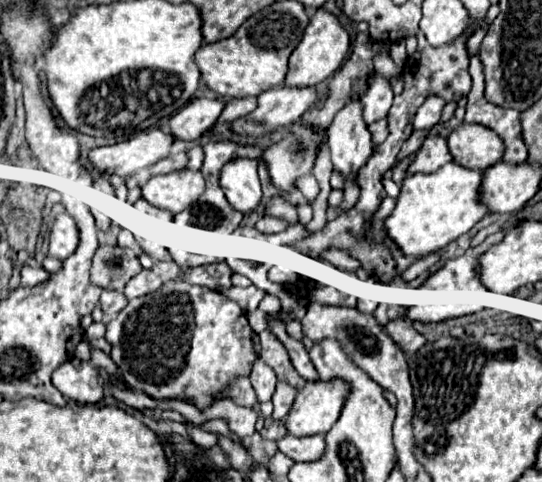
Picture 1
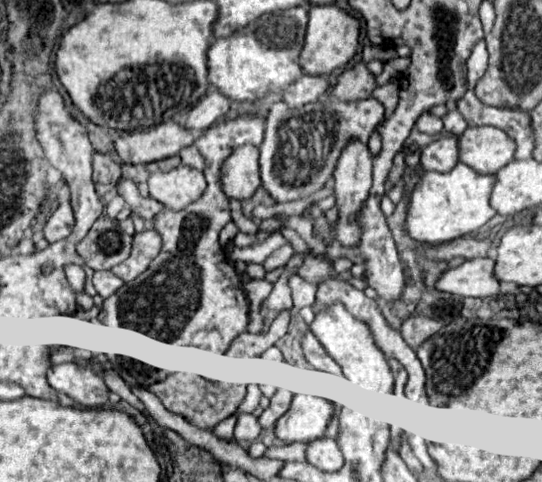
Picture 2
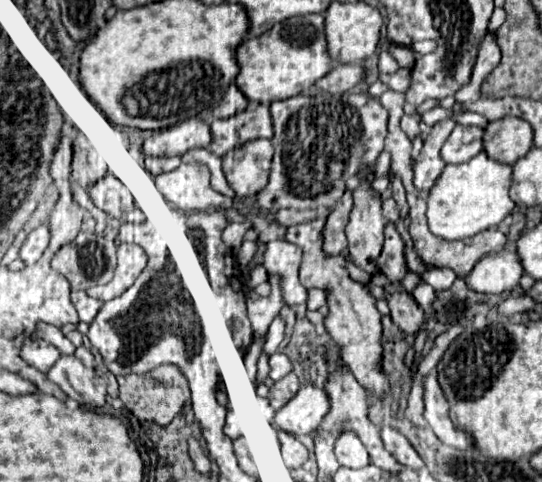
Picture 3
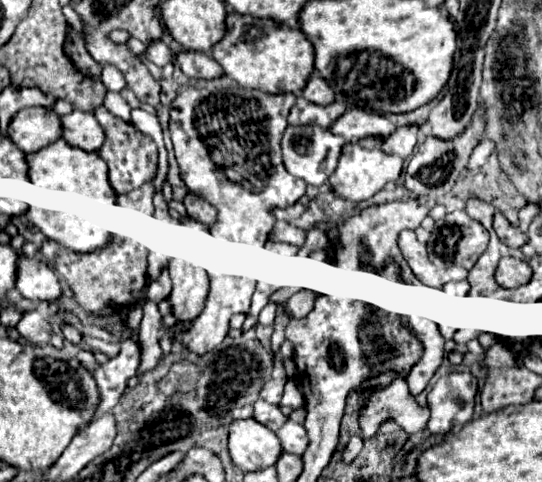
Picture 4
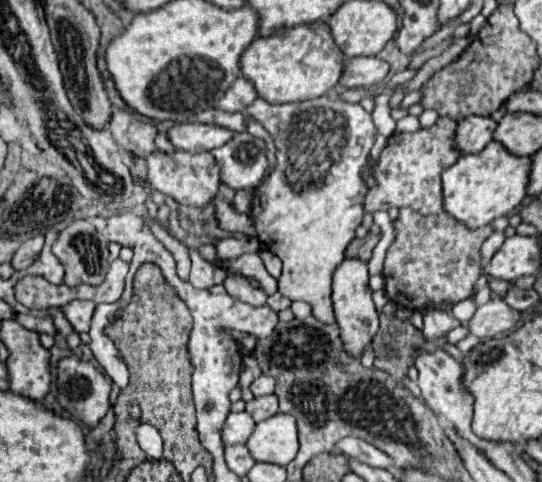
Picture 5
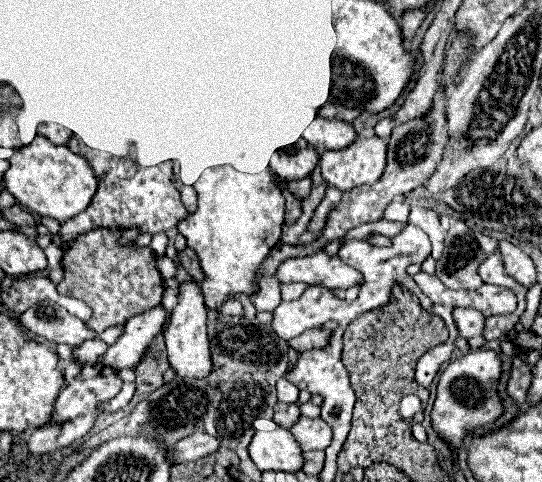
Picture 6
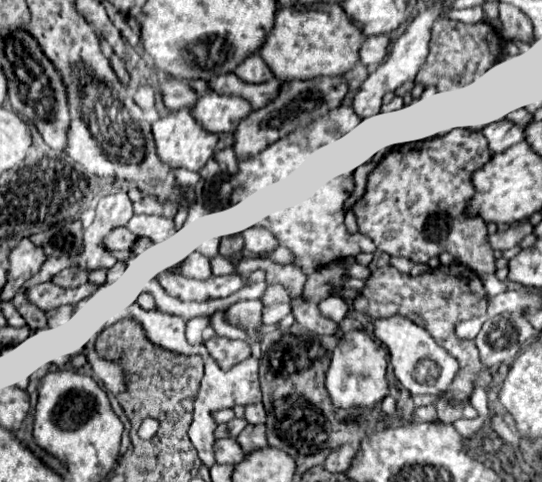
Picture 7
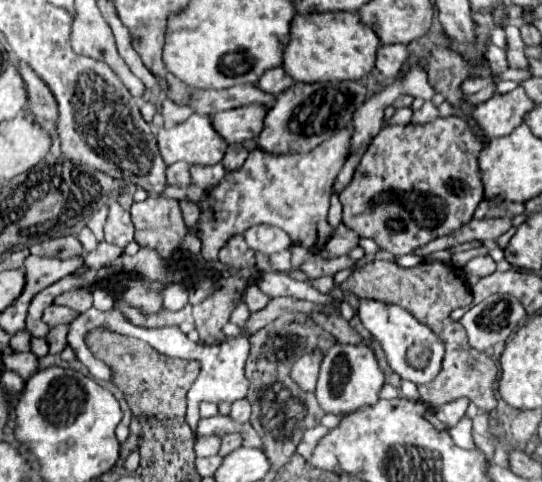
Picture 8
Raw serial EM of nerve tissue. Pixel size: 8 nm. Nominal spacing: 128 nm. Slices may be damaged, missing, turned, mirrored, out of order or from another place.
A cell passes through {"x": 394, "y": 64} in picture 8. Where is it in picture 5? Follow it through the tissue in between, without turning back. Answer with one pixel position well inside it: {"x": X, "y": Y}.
{"x": 363, "y": 72}

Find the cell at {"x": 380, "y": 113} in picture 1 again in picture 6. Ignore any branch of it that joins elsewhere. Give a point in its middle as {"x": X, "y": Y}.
{"x": 239, "y": 216}

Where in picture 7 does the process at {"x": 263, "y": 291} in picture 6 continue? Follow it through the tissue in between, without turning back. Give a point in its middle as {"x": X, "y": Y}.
{"x": 274, "y": 314}

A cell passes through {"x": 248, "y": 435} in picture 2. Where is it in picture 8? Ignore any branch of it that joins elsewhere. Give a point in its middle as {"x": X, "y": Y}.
{"x": 205, "y": 447}

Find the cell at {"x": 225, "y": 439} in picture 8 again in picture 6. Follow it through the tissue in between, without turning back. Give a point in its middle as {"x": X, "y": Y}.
{"x": 285, "y": 416}

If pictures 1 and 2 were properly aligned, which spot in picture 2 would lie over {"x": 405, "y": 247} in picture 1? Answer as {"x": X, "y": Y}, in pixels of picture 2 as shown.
{"x": 404, "y": 247}

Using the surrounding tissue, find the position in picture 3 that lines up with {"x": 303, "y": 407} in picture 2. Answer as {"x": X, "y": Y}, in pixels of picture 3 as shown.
{"x": 316, "y": 390}

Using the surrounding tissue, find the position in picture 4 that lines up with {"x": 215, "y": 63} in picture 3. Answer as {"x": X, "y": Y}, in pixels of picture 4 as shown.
{"x": 345, "y": 59}

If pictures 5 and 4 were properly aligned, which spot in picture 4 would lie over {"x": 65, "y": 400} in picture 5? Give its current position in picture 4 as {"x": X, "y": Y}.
{"x": 473, "y": 415}

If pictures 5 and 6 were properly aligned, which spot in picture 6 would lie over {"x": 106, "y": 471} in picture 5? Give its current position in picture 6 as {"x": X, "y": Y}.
{"x": 435, "y": 471}

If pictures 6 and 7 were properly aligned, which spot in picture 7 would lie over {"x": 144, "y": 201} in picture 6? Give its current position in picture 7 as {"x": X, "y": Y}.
{"x": 404, "y": 213}

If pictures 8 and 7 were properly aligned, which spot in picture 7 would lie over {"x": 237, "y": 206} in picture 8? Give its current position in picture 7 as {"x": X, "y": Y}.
{"x": 231, "y": 196}

